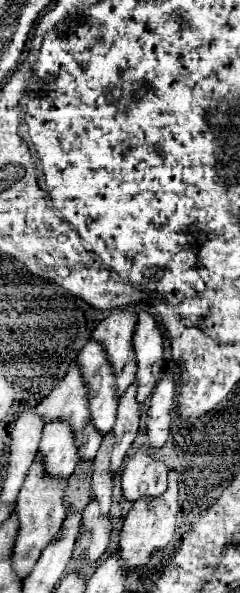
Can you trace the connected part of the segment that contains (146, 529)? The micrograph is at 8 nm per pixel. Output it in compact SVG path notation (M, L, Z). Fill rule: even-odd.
M170 470L168 473L168 490L160 498L150 500L138 500L128 516L124 518L122 534L120 534L120 556L128 562L128 570L136 570L148 562L148 556L164 548L164 538L174 538L176 524L178 524L178 512L180 512L180 486L178 486L178 472Z

